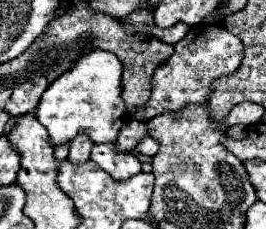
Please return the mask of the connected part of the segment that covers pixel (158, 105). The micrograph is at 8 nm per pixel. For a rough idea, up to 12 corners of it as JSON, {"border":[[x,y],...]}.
{"border":[[198,24],[156,68],[150,120],[206,104],[212,80],[234,72],[242,42],[222,24]]}

